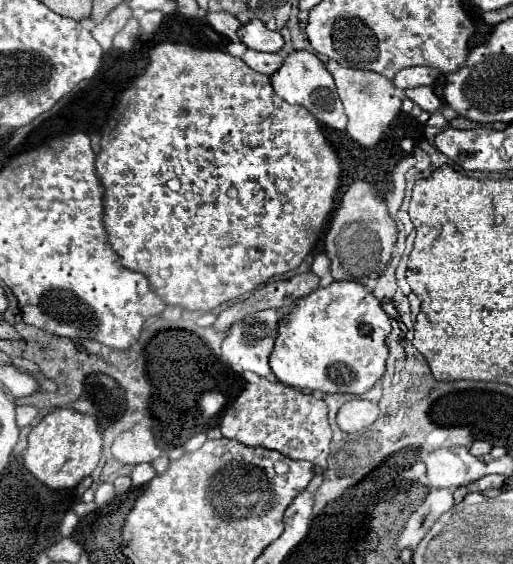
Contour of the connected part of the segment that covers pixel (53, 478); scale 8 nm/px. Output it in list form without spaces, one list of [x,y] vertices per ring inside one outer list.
[[[56,408],[42,418],[38,426],[28,434],[28,448],[24,452],[26,470],[52,490],[76,488],[76,484],[90,476],[100,462],[102,436],[94,416],[80,414],[70,408]]]

